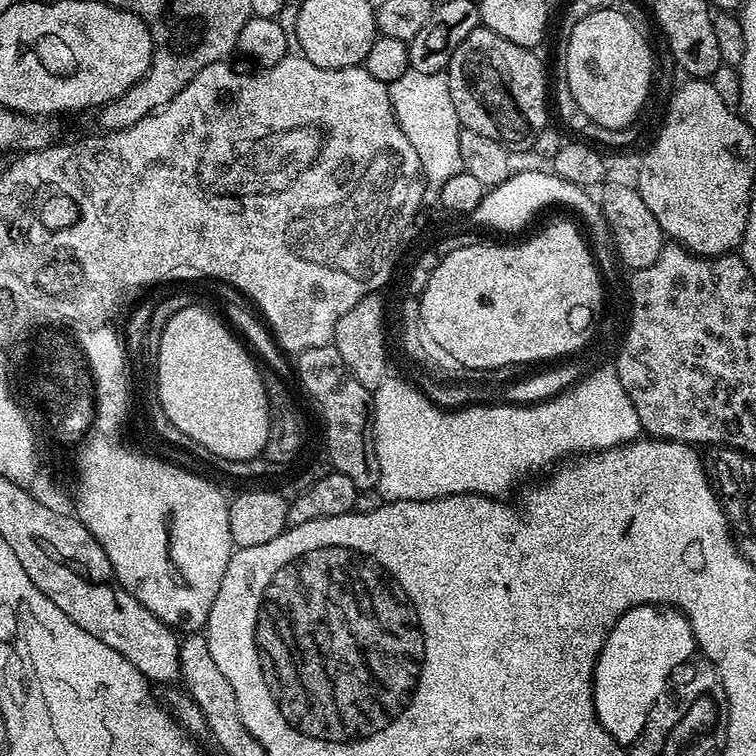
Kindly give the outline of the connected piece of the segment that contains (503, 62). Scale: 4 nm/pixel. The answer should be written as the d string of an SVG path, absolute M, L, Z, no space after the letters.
M475 28L454 50L446 69L461 125L494 138L509 150L532 150L535 138L550 124L550 80L544 77L544 64L536 55L533 49L514 46L489 28Z

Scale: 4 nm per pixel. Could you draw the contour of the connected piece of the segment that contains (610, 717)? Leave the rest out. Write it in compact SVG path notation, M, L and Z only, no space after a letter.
M644 605L624 612L611 628L595 664L592 700L596 716L616 742L630 746L640 739L654 702L673 671L696 652L696 639L687 618L676 609Z

